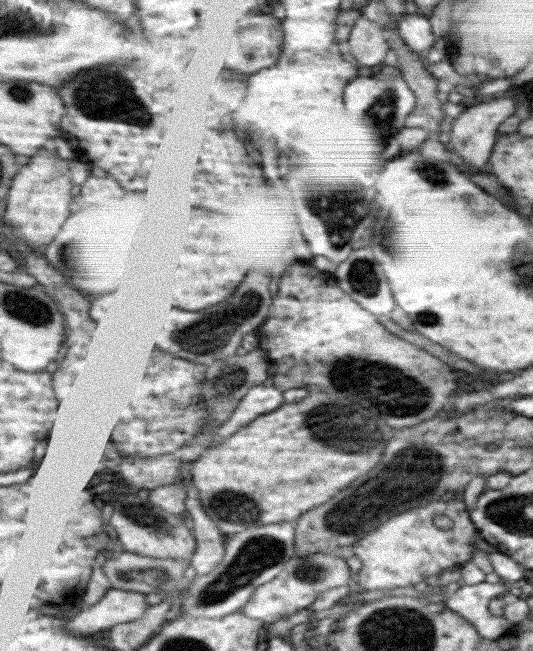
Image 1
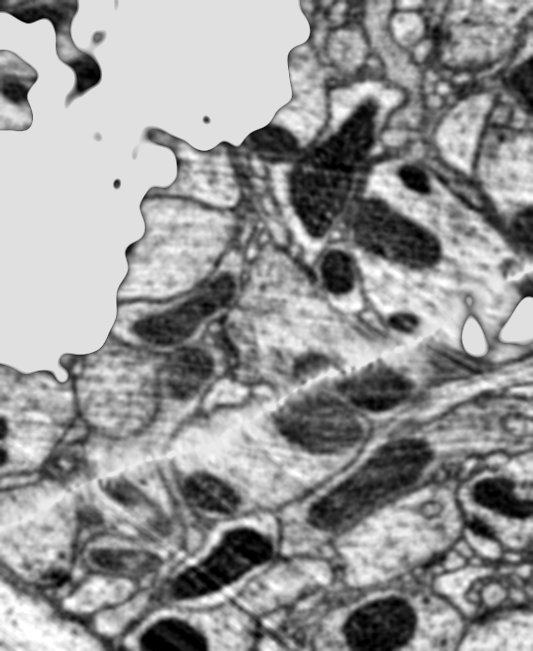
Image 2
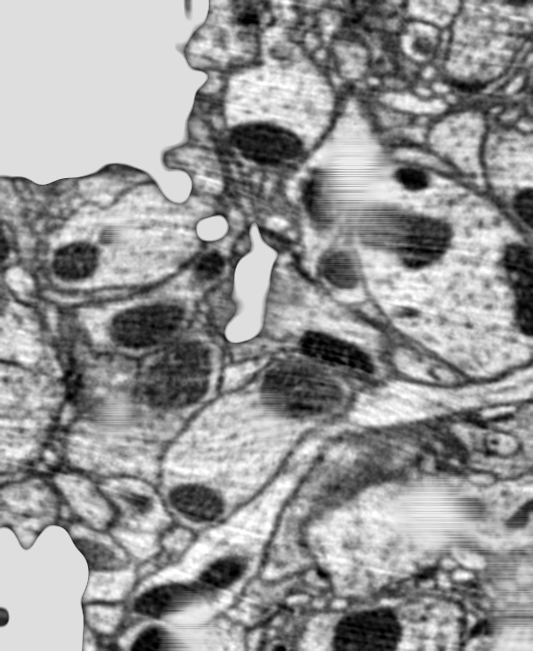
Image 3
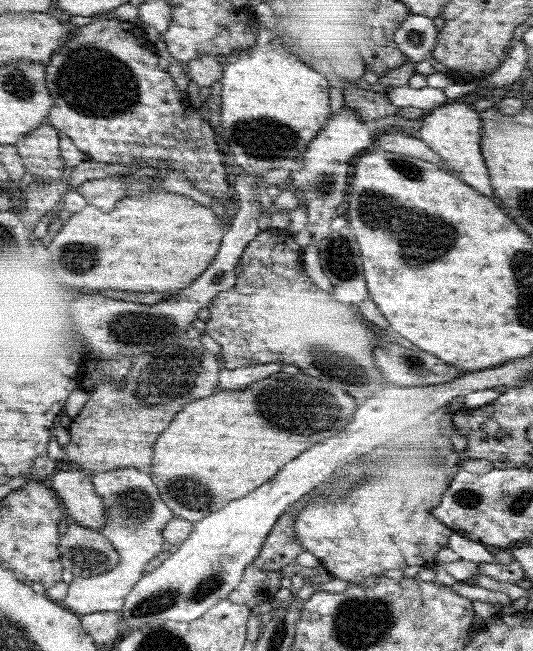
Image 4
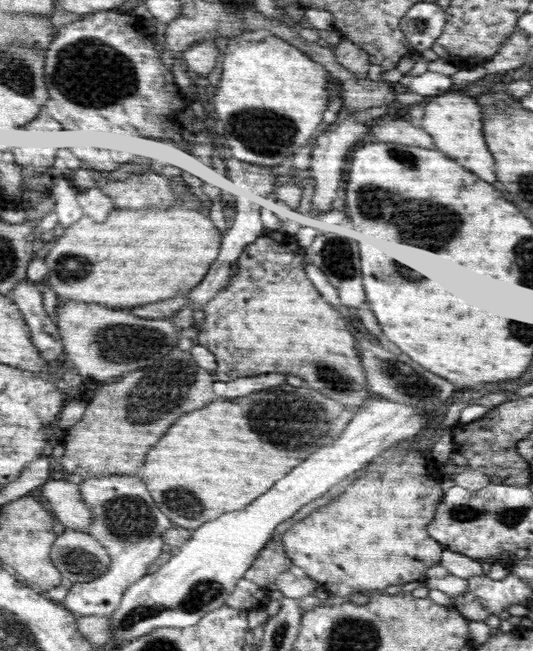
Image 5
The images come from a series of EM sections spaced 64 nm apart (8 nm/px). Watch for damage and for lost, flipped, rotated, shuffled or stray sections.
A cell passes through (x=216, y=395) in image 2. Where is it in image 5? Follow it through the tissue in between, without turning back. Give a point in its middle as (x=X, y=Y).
(x=238, y=388)

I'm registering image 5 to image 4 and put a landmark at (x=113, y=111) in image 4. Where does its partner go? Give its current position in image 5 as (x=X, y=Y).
(x=115, y=105)

